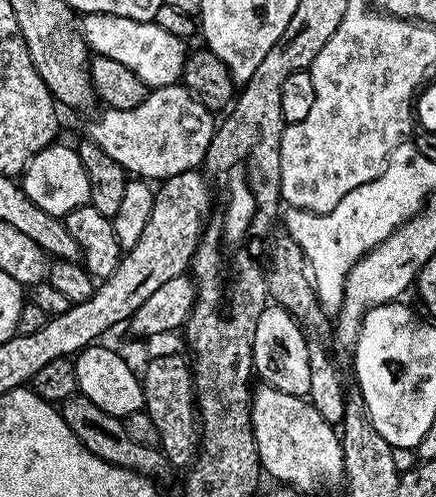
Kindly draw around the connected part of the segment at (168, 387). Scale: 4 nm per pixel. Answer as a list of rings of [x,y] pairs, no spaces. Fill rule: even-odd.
[[[174,354],[156,357],[142,369],[144,386],[143,411],[148,413],[158,431],[159,448],[164,450],[168,461],[180,471],[187,470],[196,458],[196,450],[200,447],[200,426],[196,394],[194,392],[194,374],[189,362]]]

